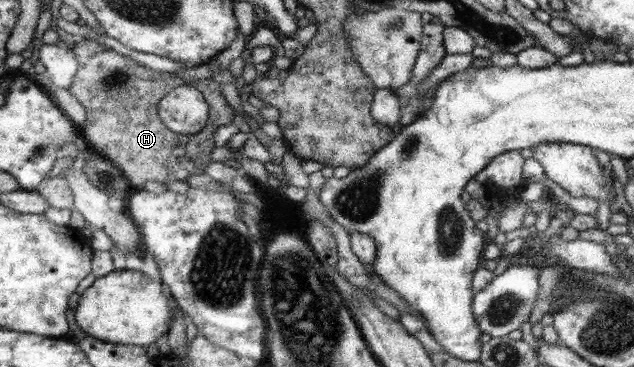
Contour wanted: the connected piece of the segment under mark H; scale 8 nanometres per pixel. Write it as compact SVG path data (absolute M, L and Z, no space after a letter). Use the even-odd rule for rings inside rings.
M78 39L76 44L74 45L74 54L77 56L79 60L79 69L68 88L68 91L72 94L72 96L76 97L78 102L86 108L87 114L87 125L86 129L88 133L83 138L83 144L87 149L96 151L96 153L100 153L101 157L104 157L106 160L112 161L112 164L122 172L122 175L132 183L132 185L144 185L147 181L155 181L158 183L165 184L166 182L174 182L174 181L186 181L190 176L200 175L203 173L205 167L207 167L208 163L212 163L211 156L209 155L212 152L212 147L214 147L214 141L212 141L212 137L214 137L214 129L216 127L220 127L220 125L228 125L230 121L232 121L232 111L230 111L230 107L228 107L228 103L226 103L226 99L222 97L222 93L220 93L220 87L218 87L218 82L212 81L212 78L200 79L200 80L192 80L190 83L186 83L186 80L180 78L174 73L162 72L159 70L154 70L152 68L148 68L144 66L144 64L140 64L129 56L124 56L122 54L117 53L116 51L106 48L106 45L99 43L97 40L86 40L86 39ZM190 85L192 87L196 87L197 91L203 93L209 107L210 107L210 121L207 123L207 126L204 127L203 131L200 131L200 134L197 135L186 135L182 136L179 132L171 131L170 128L167 127L166 124L160 120L159 117L159 103L166 97L168 94L171 94L172 90L175 90L175 87Z

